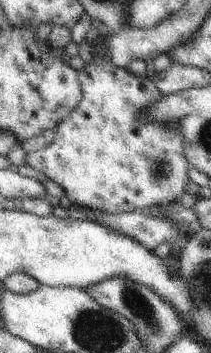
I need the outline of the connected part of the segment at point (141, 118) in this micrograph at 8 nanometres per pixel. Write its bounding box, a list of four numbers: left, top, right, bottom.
[26,57,191,215]

